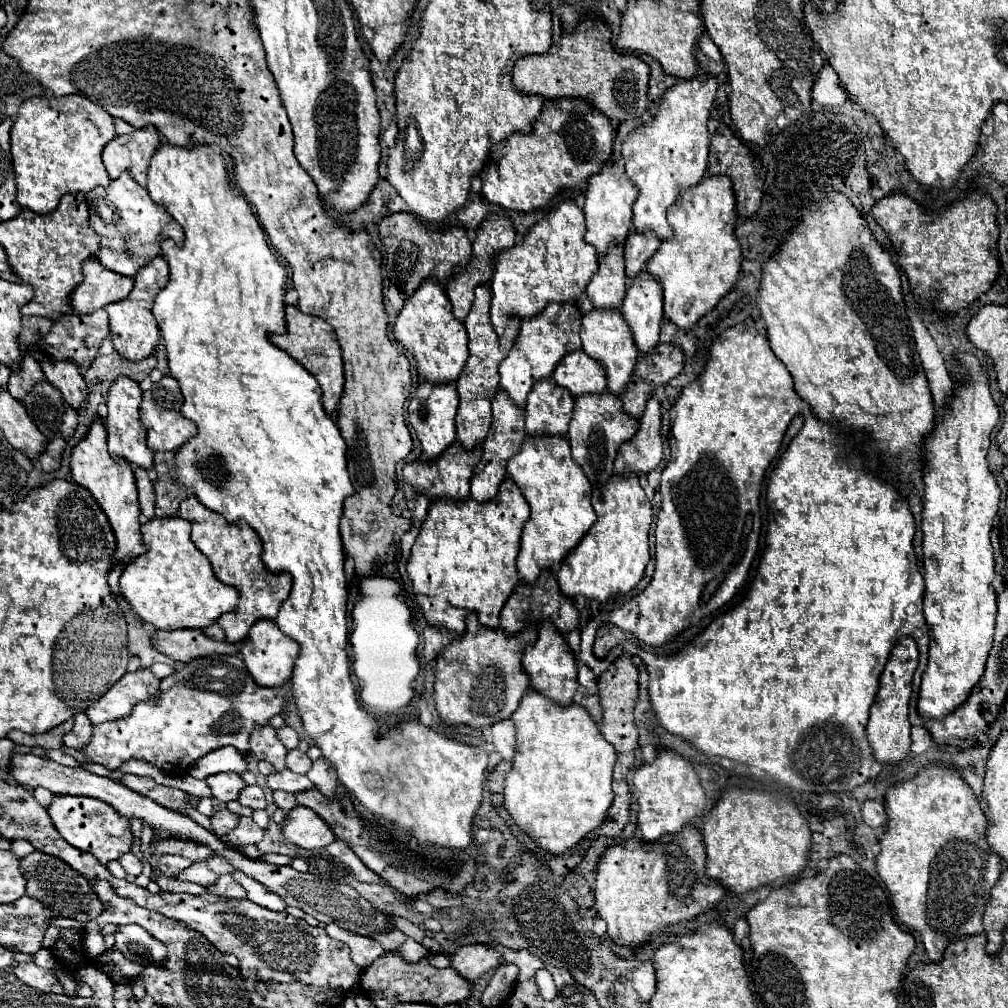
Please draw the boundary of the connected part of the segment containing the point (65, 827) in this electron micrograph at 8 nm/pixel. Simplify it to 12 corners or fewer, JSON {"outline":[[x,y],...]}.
{"outline":[[54,796],[68,844],[102,864],[132,852],[130,820],[88,796]]}

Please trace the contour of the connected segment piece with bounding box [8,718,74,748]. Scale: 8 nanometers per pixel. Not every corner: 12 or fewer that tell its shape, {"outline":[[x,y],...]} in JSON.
{"outline":[[74,720],[44,734],[10,732],[10,740],[22,746],[60,748],[62,738]]}

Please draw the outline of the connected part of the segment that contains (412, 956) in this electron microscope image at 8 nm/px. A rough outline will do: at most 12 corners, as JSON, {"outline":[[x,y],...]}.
{"outline":[[406,938],[398,948],[402,960],[420,962],[428,956],[422,944]]}

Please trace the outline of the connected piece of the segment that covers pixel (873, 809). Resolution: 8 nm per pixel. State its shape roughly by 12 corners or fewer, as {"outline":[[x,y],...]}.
{"outline":[[862,804],[862,818],[870,828],[884,828],[888,820],[884,804]]}

